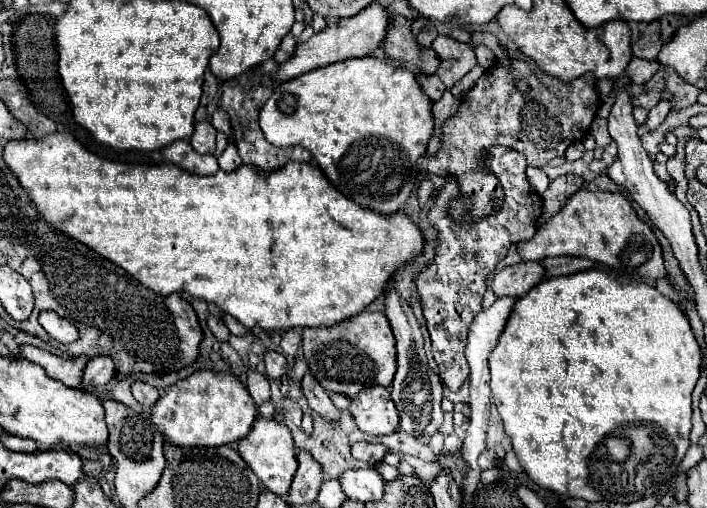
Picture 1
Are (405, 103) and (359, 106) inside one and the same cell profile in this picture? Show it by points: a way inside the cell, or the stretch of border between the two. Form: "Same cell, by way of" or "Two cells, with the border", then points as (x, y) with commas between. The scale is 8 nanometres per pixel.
Same cell, by way of (382, 110)

